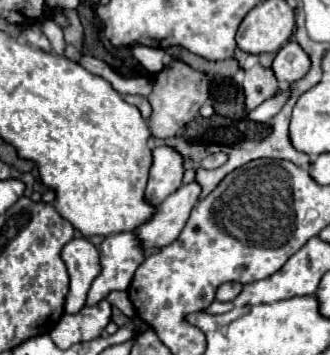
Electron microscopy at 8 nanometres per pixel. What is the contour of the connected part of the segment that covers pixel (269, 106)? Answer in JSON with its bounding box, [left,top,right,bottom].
[247,91,289,124]

